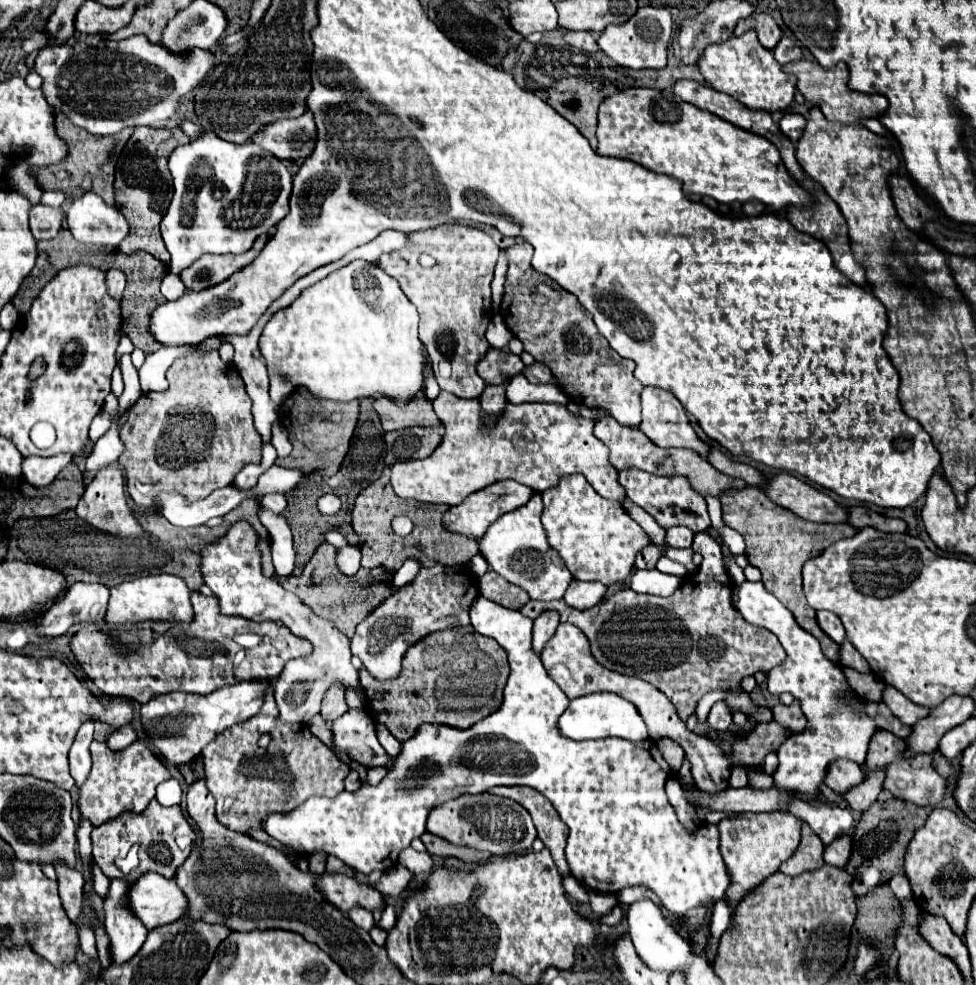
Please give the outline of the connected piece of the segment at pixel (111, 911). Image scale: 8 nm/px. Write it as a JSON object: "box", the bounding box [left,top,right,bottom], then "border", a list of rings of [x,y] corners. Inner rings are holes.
{"box":[105,879,147,965],"border":[[[111,879],[109,897],[105,903],[105,931],[109,937],[109,955],[113,965],[127,963],[143,945],[147,937],[145,925],[125,907],[127,881]]]}

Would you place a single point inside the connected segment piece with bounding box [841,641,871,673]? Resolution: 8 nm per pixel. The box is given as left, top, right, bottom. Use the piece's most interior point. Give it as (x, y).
(850, 657)

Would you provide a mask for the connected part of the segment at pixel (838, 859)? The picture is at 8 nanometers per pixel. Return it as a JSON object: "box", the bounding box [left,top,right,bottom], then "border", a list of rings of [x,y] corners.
{"box":[823,835,851,867],"border":[[[843,835],[843,837],[837,837],[831,845],[825,847],[823,851],[823,859],[825,863],[829,865],[835,865],[835,867],[845,867],[847,861],[851,857],[851,837]]]}

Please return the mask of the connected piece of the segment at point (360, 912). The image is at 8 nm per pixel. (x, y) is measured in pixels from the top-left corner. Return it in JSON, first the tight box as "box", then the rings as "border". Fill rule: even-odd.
{"box":[349,907,375,931],"border":[[[361,907],[349,909],[349,919],[351,919],[357,927],[361,927],[361,929],[365,929],[365,931],[371,931],[371,929],[375,927],[375,921],[373,921],[371,911],[361,909]]]}

